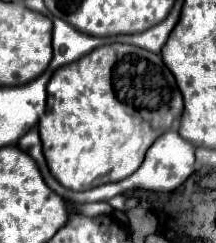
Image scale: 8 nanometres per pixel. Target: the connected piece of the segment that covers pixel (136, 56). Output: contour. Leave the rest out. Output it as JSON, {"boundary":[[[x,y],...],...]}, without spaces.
{"boundary":[[[109,44],[109,46],[101,46],[97,50],[93,50],[91,54],[83,56],[81,60],[77,62],[71,62],[67,66],[61,66],[53,78],[49,80],[49,86],[47,86],[47,108],[45,108],[45,114],[41,116],[39,120],[39,134],[41,134],[41,142],[43,142],[43,152],[45,152],[45,160],[49,164],[49,170],[51,174],[69,190],[89,190],[89,188],[95,188],[95,186],[101,186],[101,184],[109,184],[109,182],[119,182],[127,176],[131,176],[143,162],[145,158],[145,152],[149,150],[149,146],[163,134],[171,128],[173,120],[183,112],[183,96],[175,84],[175,78],[173,74],[169,72],[169,68],[163,64],[161,56],[159,54],[153,54],[153,52],[147,52],[147,50],[139,50],[137,46],[129,46],[129,44]]]}

